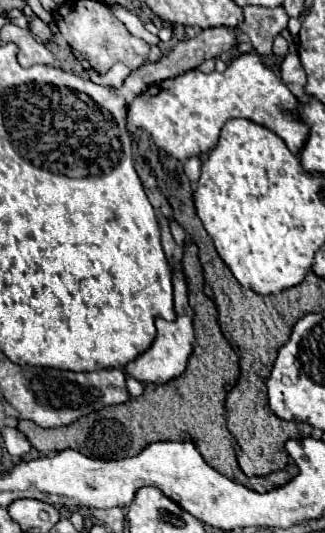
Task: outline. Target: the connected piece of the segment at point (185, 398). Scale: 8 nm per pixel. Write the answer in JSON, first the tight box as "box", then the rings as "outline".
{"box":[17,242,299,492],"outline":[[[193,242],[185,244],[181,268],[187,276],[189,284],[189,306],[193,308],[193,326],[195,326],[195,338],[197,344],[193,348],[193,354],[189,358],[187,370],[167,382],[167,384],[145,384],[145,392],[139,398],[131,398],[125,404],[107,406],[95,414],[83,416],[71,426],[61,428],[41,428],[35,426],[35,422],[21,420],[17,428],[27,436],[33,448],[41,452],[59,452],[65,448],[79,450],[81,454],[97,460],[111,460],[111,458],[129,458],[139,454],[145,446],[151,442],[183,442],[189,440],[195,444],[195,448],[201,452],[203,460],[221,472],[223,476],[247,486],[255,492],[269,492],[273,488],[279,488],[293,480],[299,472],[295,464],[289,464],[277,474],[269,474],[263,478],[249,478],[241,472],[235,450],[233,450],[233,436],[227,430],[225,422],[225,396],[231,390],[231,386],[239,378],[239,358],[233,352],[231,344],[221,334],[221,328],[217,324],[217,308],[215,304],[203,294],[203,268],[197,258],[197,246]]]}

